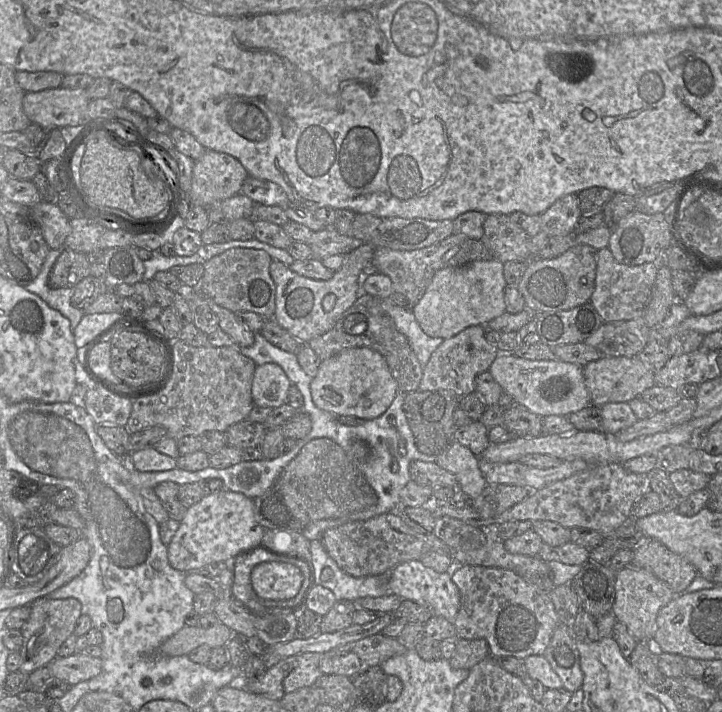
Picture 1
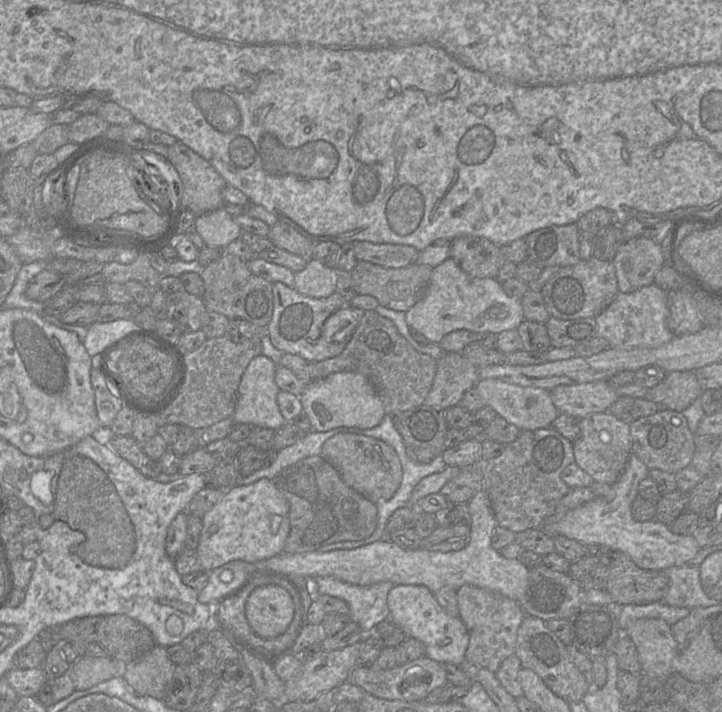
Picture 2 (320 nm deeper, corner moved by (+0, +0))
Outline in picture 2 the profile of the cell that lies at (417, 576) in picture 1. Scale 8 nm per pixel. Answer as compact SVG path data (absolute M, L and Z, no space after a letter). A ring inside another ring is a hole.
M395 585L388 593L387 606L389 618L407 635L422 642L426 648L426 656L440 664L460 666L465 660L465 652L469 645L469 633L460 619L448 615L426 586Z

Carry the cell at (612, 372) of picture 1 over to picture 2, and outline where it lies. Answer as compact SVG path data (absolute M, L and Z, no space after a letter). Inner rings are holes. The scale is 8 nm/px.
M607 381L574 385L559 385L550 391L551 399L560 414L583 419L592 414L607 412L619 398Z

